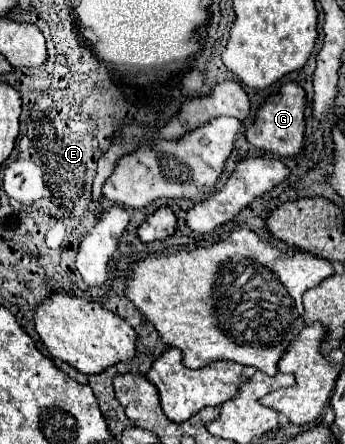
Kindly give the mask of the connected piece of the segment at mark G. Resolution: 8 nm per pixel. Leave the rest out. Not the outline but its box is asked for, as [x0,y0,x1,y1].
[246,83,306,157]

